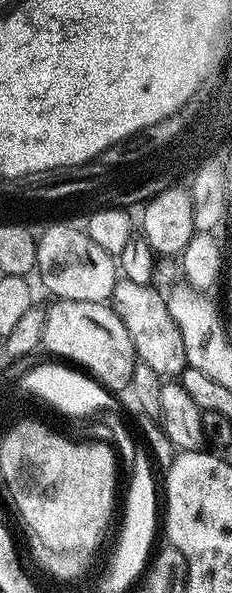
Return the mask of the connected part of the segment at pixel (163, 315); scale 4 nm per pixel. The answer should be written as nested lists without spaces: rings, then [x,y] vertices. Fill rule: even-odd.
[[[119,278],[114,283],[112,307],[128,330],[128,338],[132,338],[135,357],[141,363],[143,360],[156,375],[162,376],[158,378],[177,377],[187,367],[184,342],[180,338],[180,326],[176,326],[166,305],[166,298],[161,297],[150,284]]]

